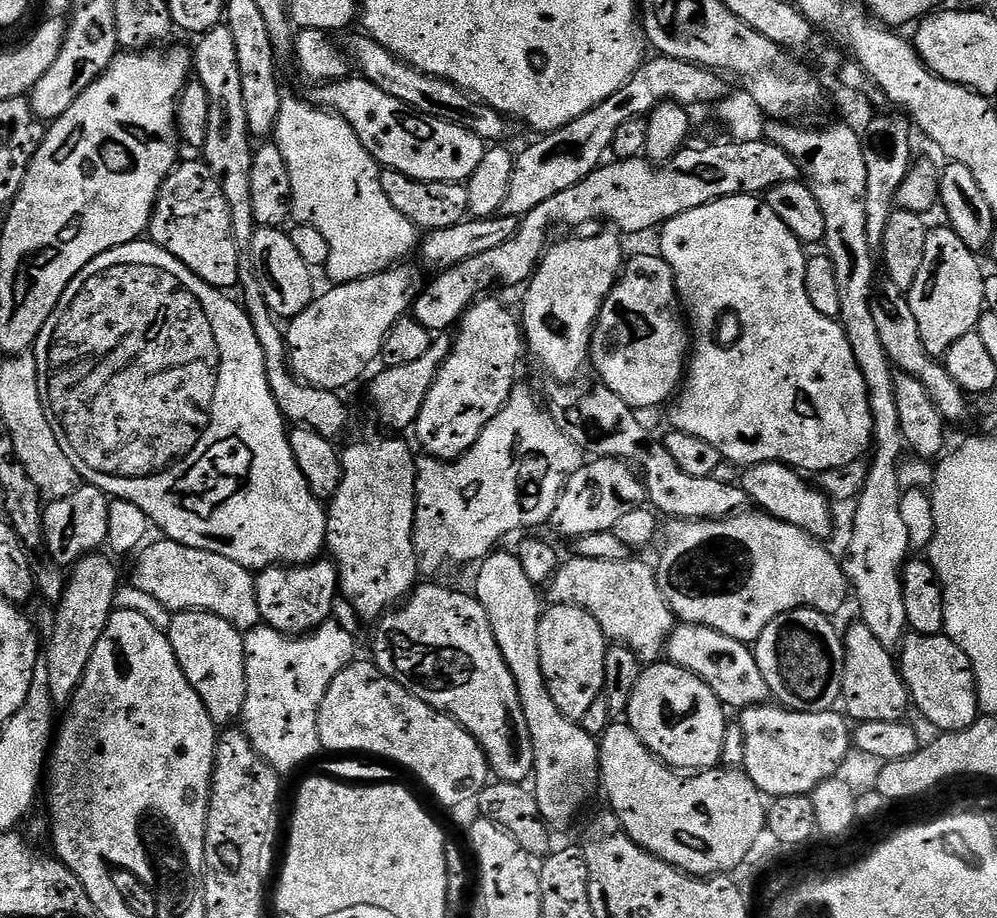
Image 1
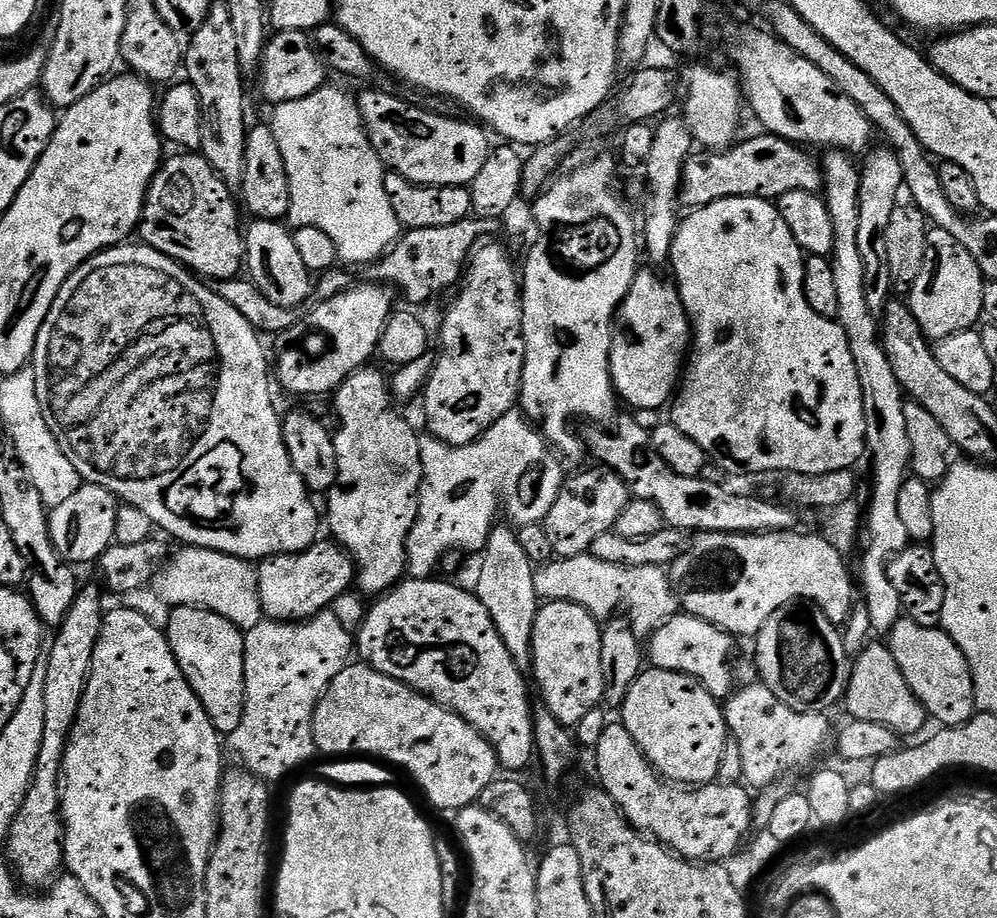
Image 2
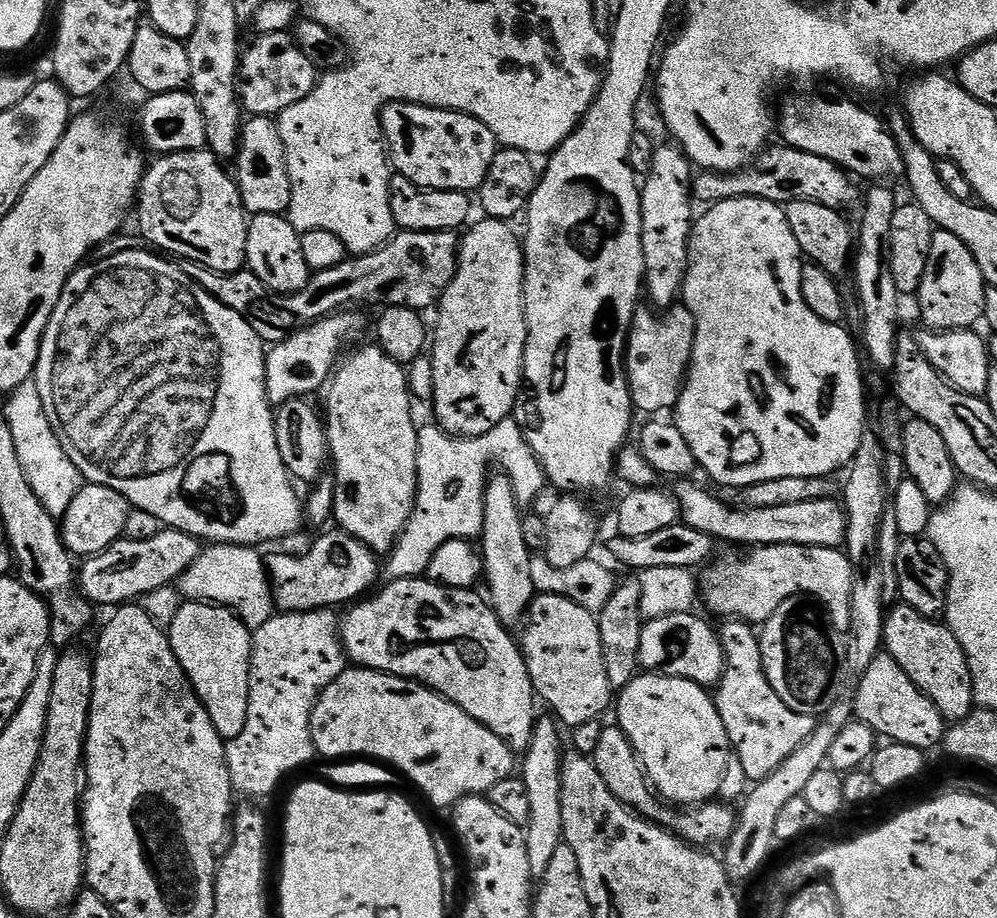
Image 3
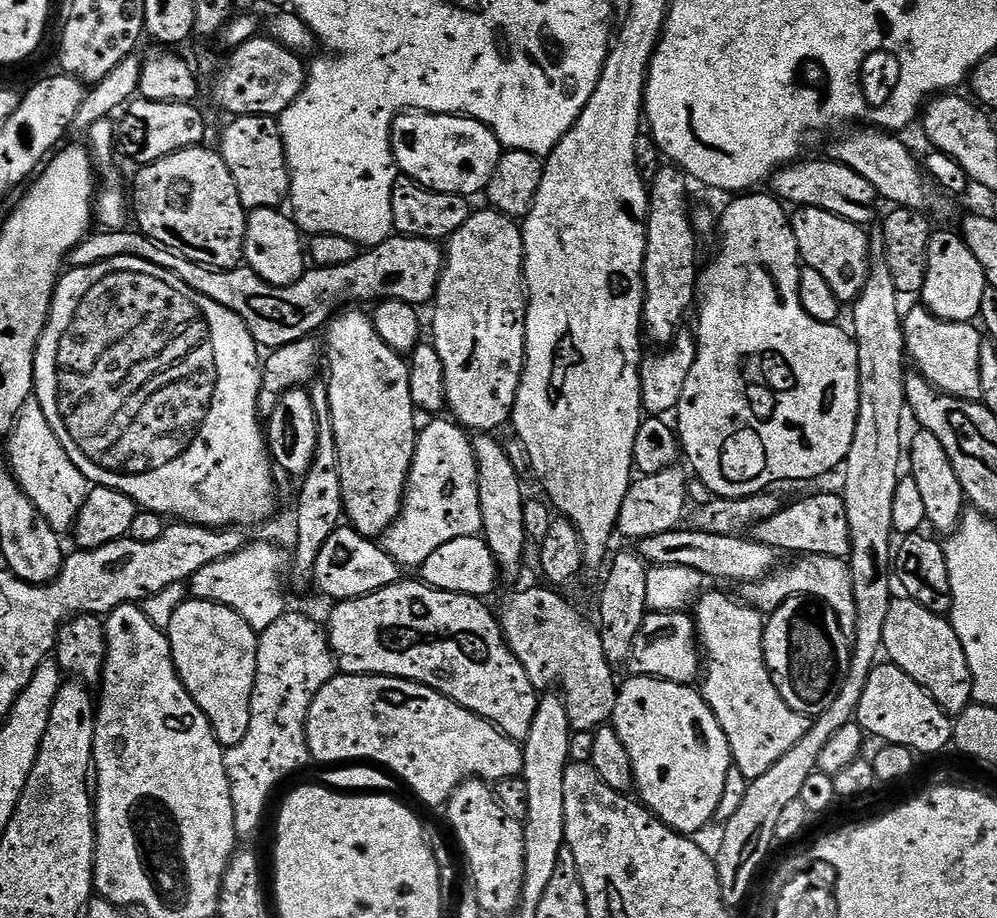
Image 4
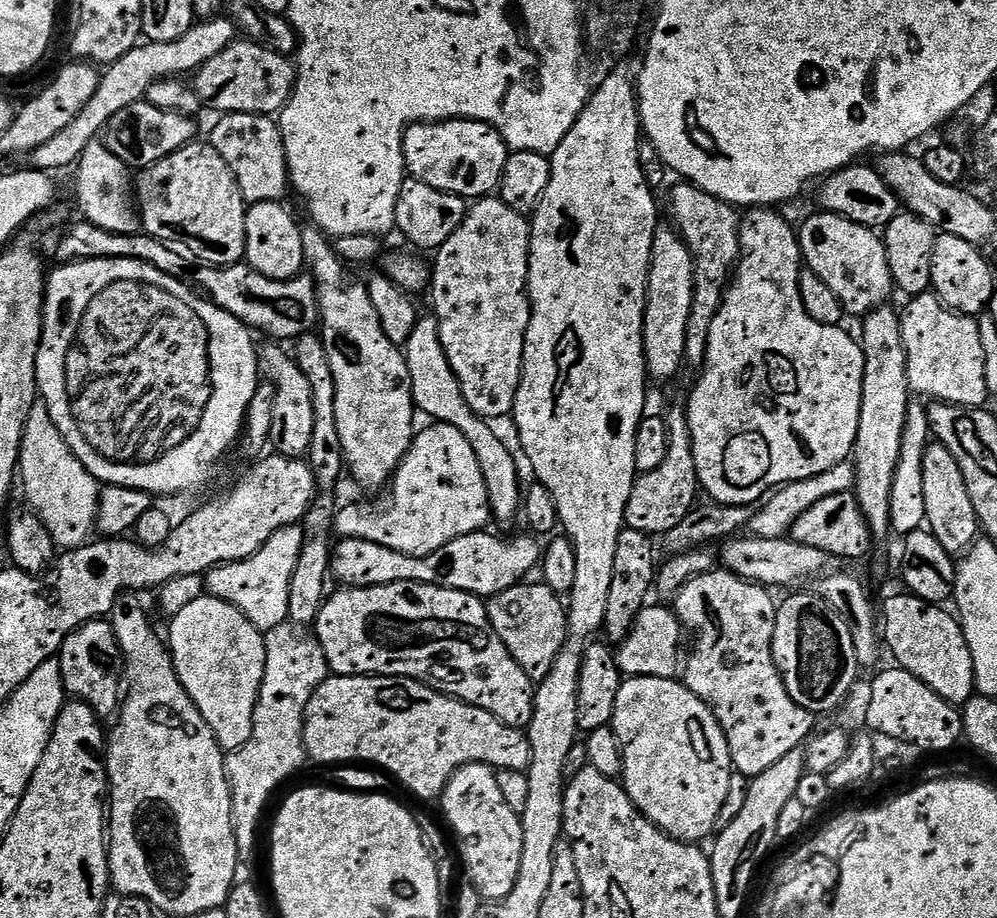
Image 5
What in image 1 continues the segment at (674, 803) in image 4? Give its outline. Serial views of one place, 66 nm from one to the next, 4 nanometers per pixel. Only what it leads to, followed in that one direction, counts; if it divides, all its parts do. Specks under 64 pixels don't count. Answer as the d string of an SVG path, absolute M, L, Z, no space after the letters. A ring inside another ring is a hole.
M671 662L649 663L630 694L626 723L642 742L670 768L707 770L721 763L726 709L720 699L692 672Z

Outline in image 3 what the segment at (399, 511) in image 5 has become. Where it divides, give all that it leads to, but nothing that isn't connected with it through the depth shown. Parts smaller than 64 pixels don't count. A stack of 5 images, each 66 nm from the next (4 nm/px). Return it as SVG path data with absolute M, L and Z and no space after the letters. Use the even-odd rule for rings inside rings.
M515 419L498 422L494 430L471 438L451 437L443 428L431 427L419 429L416 509L390 553L391 575L401 580L423 577L434 554L446 542L479 537L484 525L484 487L488 484L491 460L500 464L499 471L514 482L514 494L521 506L534 503L546 488L544 468Z

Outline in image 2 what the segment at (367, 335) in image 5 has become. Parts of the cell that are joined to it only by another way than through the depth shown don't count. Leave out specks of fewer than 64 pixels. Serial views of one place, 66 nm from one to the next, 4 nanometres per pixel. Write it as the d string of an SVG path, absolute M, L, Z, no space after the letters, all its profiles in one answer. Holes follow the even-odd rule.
M365 366L358 369L353 376L346 378L346 382L342 382L340 387L334 393L336 399L336 416L340 419L340 429L335 429L334 439L336 441L336 453L338 454L338 478L336 485L326 493L328 500L328 516L326 512L326 528L330 531L331 539L335 540L341 548L346 549L352 555L352 560L356 563L356 579L355 583L360 584L360 588L366 595L371 598L379 597L381 594L392 591L397 584L405 579L406 569L408 567L408 535L414 526L414 522L418 518L418 506L420 505L420 487L424 485L424 471L422 470L422 462L420 461L420 441L421 437L416 436L416 432L412 429L412 424L395 408L394 397L390 391L390 380L387 375L383 376L378 369L373 366Z

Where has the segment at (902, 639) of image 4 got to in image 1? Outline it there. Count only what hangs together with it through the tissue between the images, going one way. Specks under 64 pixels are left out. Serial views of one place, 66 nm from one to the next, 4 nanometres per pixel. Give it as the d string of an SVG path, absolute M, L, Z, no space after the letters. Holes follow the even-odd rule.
M909 631L898 649L898 667L915 711L917 708L941 733L966 730L981 715L970 658L947 634L927 636Z

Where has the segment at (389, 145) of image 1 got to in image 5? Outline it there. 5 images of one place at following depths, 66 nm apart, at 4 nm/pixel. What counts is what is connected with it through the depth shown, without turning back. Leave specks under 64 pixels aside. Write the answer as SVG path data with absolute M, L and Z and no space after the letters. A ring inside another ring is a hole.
M445 120L431 124L412 124L404 131L404 166L414 180L434 186L434 190L462 196L469 202L488 198L500 187L502 170L510 155L508 143L490 125L481 120Z

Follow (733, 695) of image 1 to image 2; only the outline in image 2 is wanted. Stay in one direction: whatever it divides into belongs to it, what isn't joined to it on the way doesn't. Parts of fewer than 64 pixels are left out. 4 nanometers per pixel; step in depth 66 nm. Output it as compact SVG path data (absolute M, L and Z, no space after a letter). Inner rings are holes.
M677 614L653 633L647 641L646 660L653 668L693 676L715 700L724 702L737 687L736 676L732 673L732 664L728 661L732 644L734 644L733 637L718 626L697 616Z

